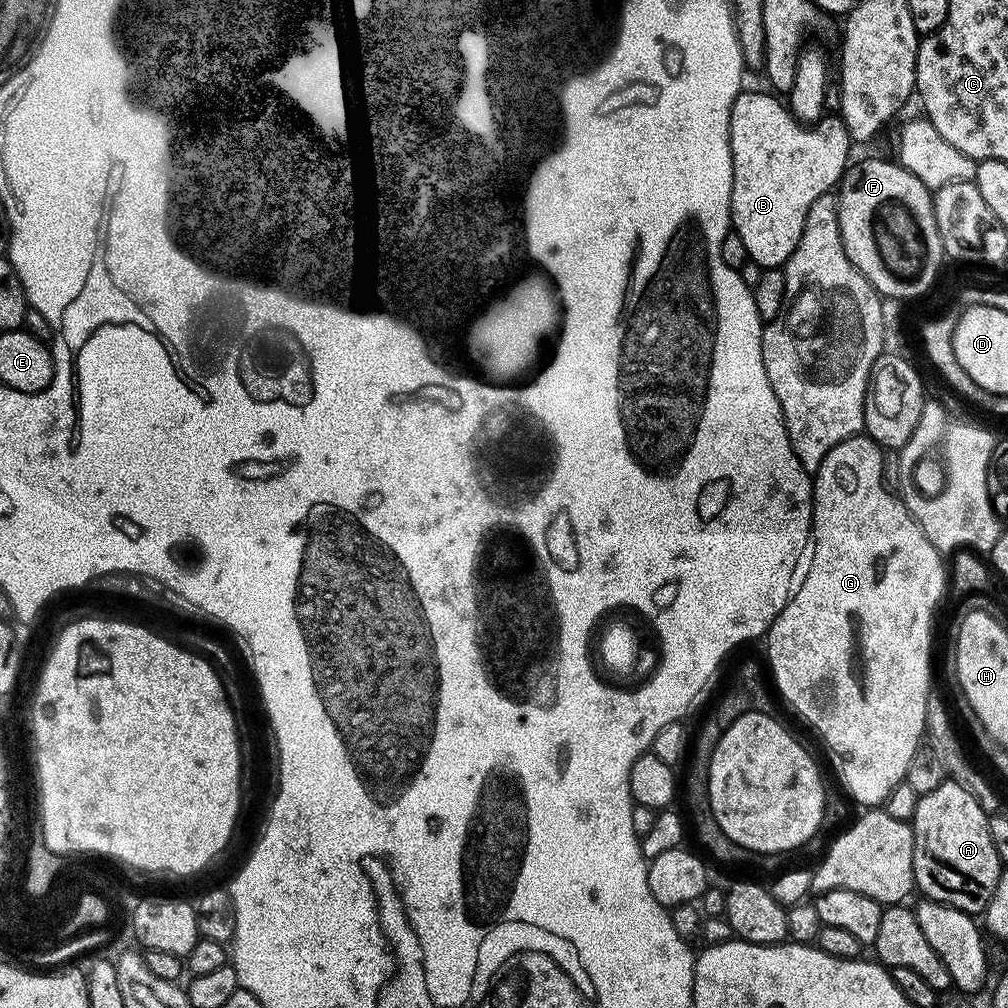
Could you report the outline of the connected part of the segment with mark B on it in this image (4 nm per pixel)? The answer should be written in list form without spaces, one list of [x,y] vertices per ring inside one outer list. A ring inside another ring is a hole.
[[[741,91],[730,110],[730,150],[732,151],[732,211],[731,231],[740,239],[744,256],[766,268],[787,264],[802,238],[806,214],[810,206],[839,185],[849,167],[848,147],[854,144],[839,115],[828,114],[824,119],[805,126],[792,115],[792,109],[779,95]]]

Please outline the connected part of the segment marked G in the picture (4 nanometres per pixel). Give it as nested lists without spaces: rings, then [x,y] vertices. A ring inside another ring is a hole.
[[[866,434],[846,438],[822,462],[822,466],[814,474],[812,486],[812,534],[810,537],[810,556],[808,573],[804,581],[795,585],[788,598],[788,604],[778,614],[776,621],[766,633],[768,640],[768,660],[772,663],[772,676],[776,679],[776,688],[816,727],[816,732],[837,752],[844,756],[840,764],[840,780],[844,788],[860,804],[864,806],[880,806],[894,790],[894,786],[905,783],[908,767],[916,751],[922,747],[926,736],[928,715],[926,706],[930,689],[928,683],[932,680],[932,611],[940,600],[944,588],[946,592],[946,560],[940,549],[933,546],[930,538],[924,536],[918,522],[908,513],[908,507],[903,499],[888,493],[883,470],[885,449],[874,443]]]

